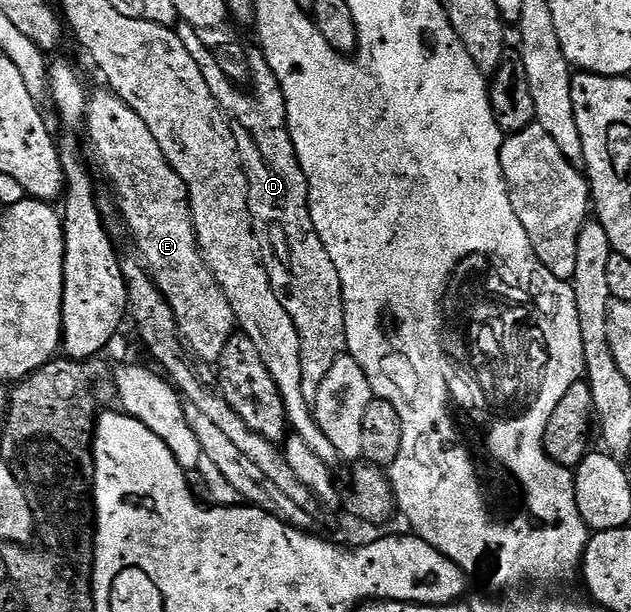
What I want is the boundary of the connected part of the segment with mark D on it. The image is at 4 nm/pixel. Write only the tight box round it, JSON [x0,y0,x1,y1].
[175,23,348,402]

